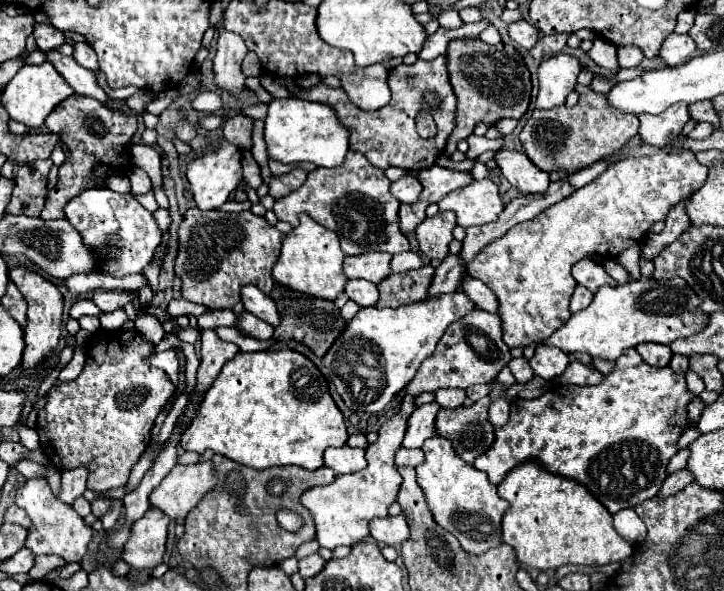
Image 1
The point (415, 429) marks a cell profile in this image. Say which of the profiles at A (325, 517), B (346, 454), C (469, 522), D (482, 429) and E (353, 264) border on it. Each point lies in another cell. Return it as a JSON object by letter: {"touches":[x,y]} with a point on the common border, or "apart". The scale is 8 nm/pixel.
{"A":{"touches":[406,426]},"B":"apart","C":{"touches":[426,440]},"D":{"touches":[434,421]},"E":"apart"}

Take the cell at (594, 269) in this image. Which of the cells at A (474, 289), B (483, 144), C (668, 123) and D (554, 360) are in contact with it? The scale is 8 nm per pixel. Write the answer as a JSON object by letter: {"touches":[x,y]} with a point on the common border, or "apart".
{"A":"apart","B":"apart","C":"apart","D":"apart"}

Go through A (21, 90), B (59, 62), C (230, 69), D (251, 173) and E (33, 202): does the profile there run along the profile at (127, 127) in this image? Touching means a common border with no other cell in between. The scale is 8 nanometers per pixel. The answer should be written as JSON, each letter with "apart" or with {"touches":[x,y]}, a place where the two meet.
{"A":{"touches":[56,106]},"B":{"touches":[90,97]},"C":"apart","D":"apart","E":{"touches":[44,204]}}

